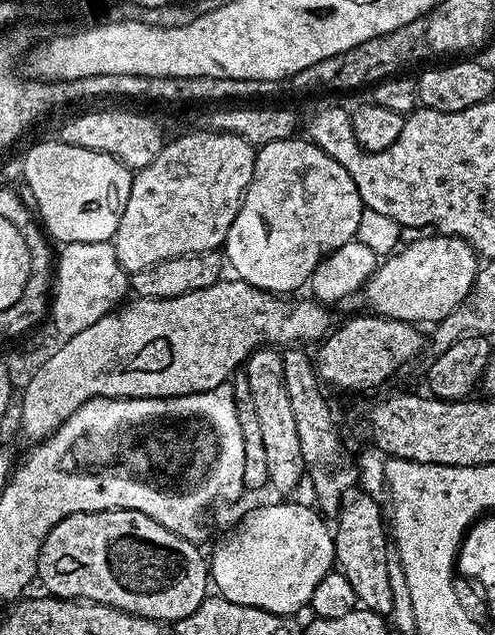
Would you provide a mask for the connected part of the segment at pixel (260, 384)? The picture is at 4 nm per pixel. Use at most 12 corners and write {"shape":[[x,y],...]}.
{"shape":[[276,348],[243,376],[267,450],[269,485],[289,495],[306,476]]}

